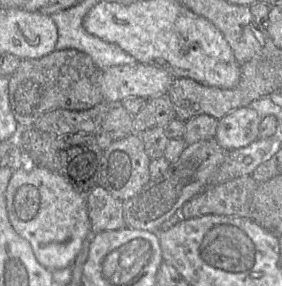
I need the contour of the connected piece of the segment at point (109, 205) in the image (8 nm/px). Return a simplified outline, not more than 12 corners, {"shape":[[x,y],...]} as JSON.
{"shape":[[102,186],[87,195],[91,233],[125,227],[124,202]]}

